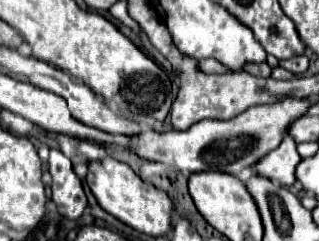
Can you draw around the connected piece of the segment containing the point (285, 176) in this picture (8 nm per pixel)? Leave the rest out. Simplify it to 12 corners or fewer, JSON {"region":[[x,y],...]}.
{"region":[[284,137],[254,163],[252,173],[292,187],[296,143]]}

